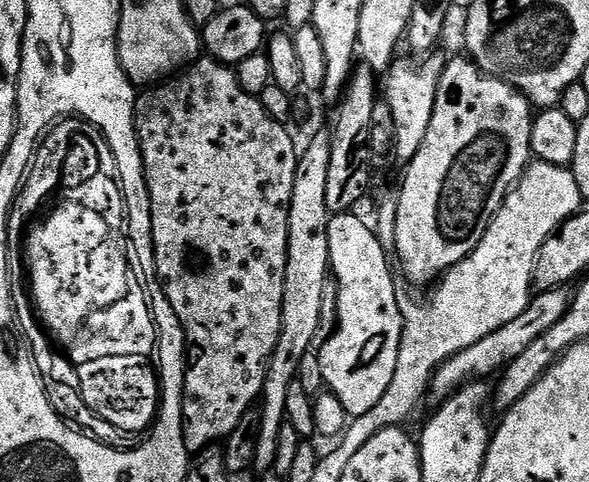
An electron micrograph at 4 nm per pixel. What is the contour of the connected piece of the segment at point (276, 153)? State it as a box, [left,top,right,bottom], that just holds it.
[136,58,298,454]

